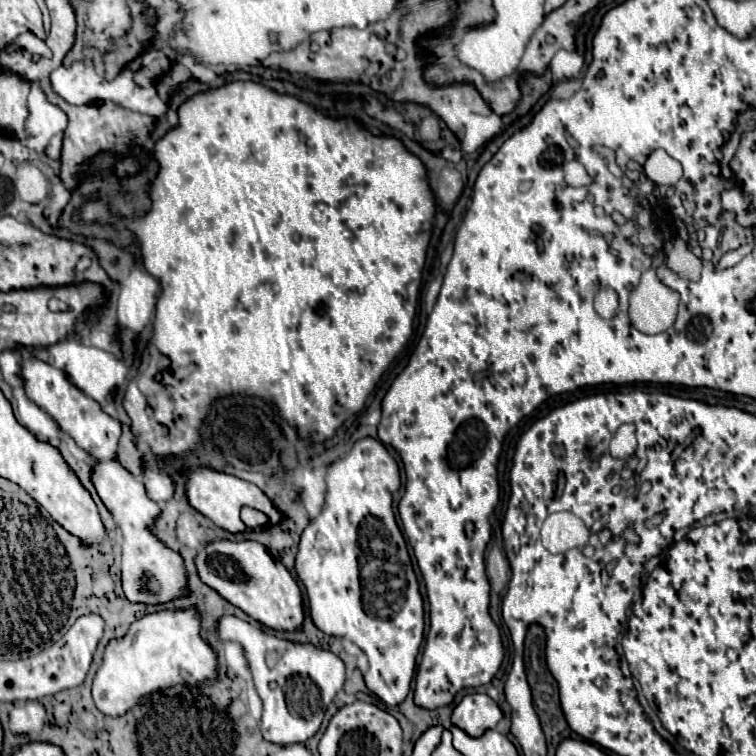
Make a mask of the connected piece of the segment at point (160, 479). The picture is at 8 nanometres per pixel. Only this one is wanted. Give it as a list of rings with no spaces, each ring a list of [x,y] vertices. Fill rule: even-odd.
[[[147,469],[145,475],[143,475],[143,483],[145,483],[147,495],[155,503],[165,503],[165,501],[169,501],[173,497],[173,481],[171,481],[171,477],[163,475],[161,471]]]

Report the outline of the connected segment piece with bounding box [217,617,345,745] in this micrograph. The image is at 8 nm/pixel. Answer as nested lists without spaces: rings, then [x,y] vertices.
[[[221,617],[217,631],[223,641],[237,641],[245,649],[257,693],[263,701],[261,719],[263,739],[287,745],[303,743],[309,737],[313,737],[321,727],[327,705],[331,703],[335,693],[343,687],[345,681],[343,661],[335,653],[317,649],[311,643],[293,643],[287,639],[271,637],[263,629],[257,629],[239,617]]]

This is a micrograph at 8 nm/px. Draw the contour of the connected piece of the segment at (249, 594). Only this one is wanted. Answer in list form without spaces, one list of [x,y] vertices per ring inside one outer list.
[[[217,539],[207,543],[195,557],[197,575],[203,583],[213,587],[219,595],[231,601],[235,607],[243,609],[255,621],[279,629],[279,631],[295,631],[303,623],[303,601],[301,591],[285,569],[285,565],[271,557],[271,553],[257,541],[229,541]]]

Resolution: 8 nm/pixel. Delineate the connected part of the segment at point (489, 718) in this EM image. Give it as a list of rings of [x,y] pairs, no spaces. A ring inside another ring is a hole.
[[[485,693],[465,695],[451,713],[451,723],[463,729],[471,737],[479,737],[487,729],[493,729],[503,717],[499,705]]]

